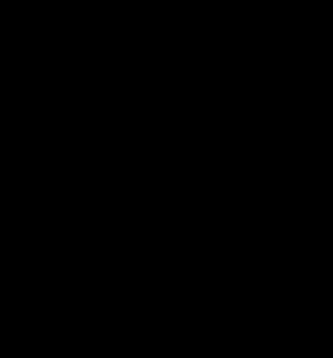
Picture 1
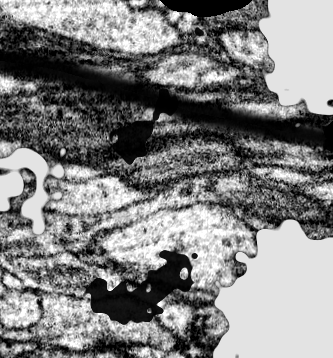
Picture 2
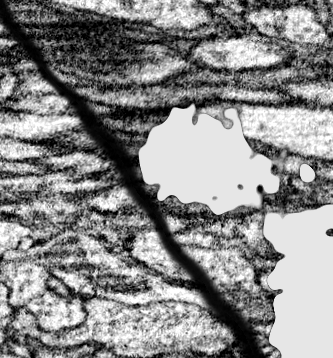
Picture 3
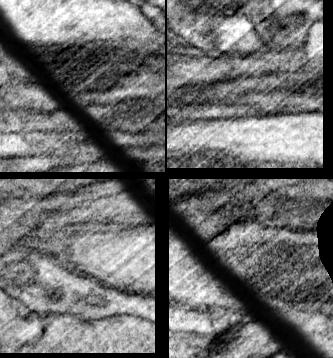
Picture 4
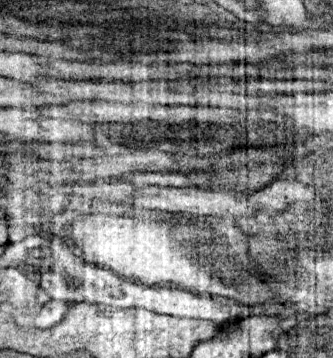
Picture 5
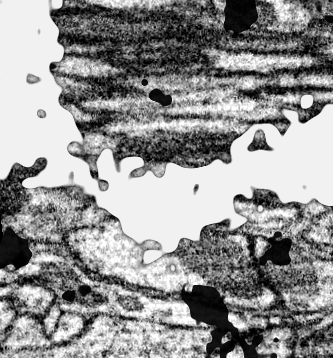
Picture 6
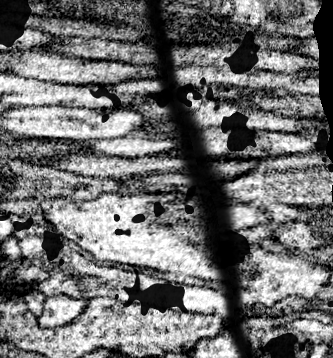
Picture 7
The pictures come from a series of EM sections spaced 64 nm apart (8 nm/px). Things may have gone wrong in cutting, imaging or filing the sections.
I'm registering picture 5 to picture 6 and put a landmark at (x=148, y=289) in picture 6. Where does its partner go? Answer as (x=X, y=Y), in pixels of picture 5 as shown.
(x=134, y=276)

